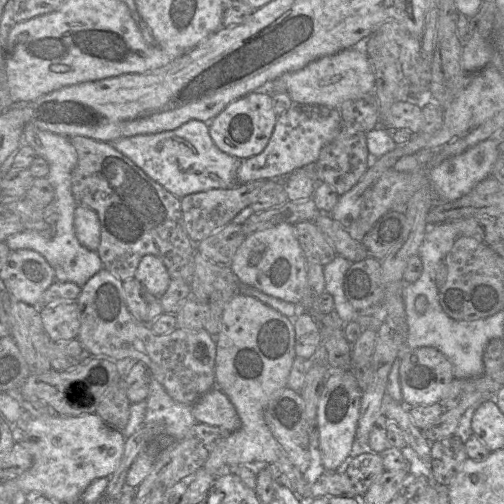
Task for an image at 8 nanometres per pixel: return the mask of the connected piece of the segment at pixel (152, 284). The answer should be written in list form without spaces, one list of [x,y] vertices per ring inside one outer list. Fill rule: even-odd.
[[[150,254],[141,258],[134,278],[139,282],[141,295],[148,304],[160,301],[171,280],[163,262]]]

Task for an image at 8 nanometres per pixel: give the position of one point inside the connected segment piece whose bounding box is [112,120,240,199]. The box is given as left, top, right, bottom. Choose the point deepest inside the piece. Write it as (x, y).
(185, 160)

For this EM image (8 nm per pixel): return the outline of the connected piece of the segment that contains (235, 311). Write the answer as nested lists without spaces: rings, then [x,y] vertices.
[[[239,292],[226,303],[215,340],[215,386],[221,389],[233,404],[241,424],[213,449],[202,469],[218,476],[239,465],[274,463],[282,473],[276,481],[288,487],[299,498],[303,498],[307,481],[274,438],[264,420],[268,403],[287,386],[296,357],[293,319],[258,299]]]

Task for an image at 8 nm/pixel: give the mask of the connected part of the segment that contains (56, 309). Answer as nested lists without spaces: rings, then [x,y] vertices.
[[[56,300],[40,308],[43,327],[53,342],[76,339],[80,329],[76,300]]]

